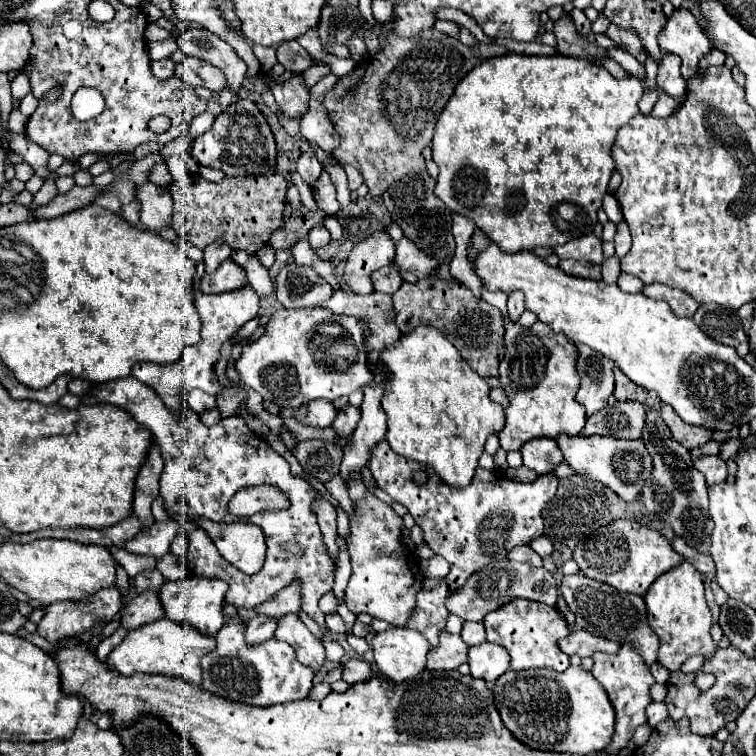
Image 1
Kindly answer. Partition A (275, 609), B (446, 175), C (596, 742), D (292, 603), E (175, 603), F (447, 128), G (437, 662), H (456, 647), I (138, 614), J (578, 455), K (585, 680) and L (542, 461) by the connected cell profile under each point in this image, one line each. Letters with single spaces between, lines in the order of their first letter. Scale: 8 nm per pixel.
A D
B F
C K
E
G H
I
J
L

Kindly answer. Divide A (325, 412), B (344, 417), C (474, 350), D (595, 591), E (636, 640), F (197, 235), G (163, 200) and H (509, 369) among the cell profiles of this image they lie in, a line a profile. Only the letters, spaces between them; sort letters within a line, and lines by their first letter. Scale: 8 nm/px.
A
B
C
D E
F
G
H

